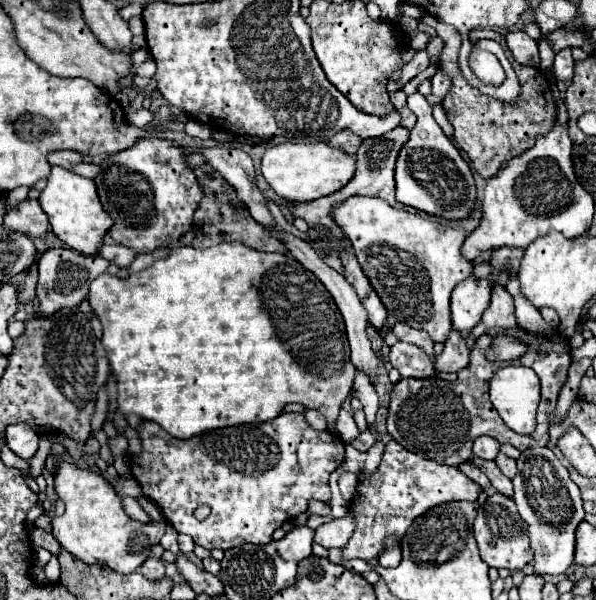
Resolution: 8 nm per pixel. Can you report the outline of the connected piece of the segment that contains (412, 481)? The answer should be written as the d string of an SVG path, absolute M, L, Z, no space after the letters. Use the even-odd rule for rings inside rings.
M391 440L385 446L385 454L381 458L381 464L375 476L371 480L361 482L357 488L357 494L351 504L353 512L357 512L357 528L349 544L343 548L343 554L345 558L361 558L369 562L377 558L379 552L383 552L383 542L387 540L387 536L395 534L397 538L401 538L409 528L409 524L429 508L451 500L475 502L479 492L481 492L481 486L475 484L471 478L467 478L459 468L421 458L405 450L395 440ZM373 480L379 480L379 482L371 486L369 482Z

